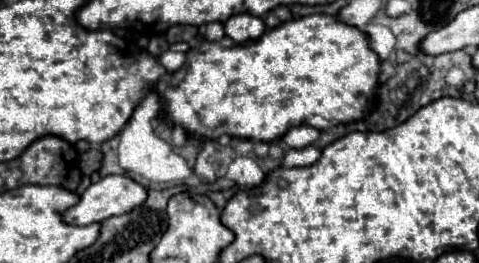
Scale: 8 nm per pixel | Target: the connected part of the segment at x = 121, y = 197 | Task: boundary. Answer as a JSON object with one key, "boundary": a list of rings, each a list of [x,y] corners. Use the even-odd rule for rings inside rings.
{"boundary":[[[107,175],[107,177],[99,179],[97,183],[89,185],[89,187],[81,193],[79,201],[77,201],[73,207],[69,207],[67,211],[61,213],[61,219],[63,219],[63,223],[67,223],[67,225],[91,225],[91,223],[101,223],[101,221],[105,221],[105,219],[109,219],[109,217],[129,213],[133,207],[141,205],[145,199],[147,199],[147,189],[145,189],[141,183],[133,181],[133,179],[127,177],[127,175]]]}

